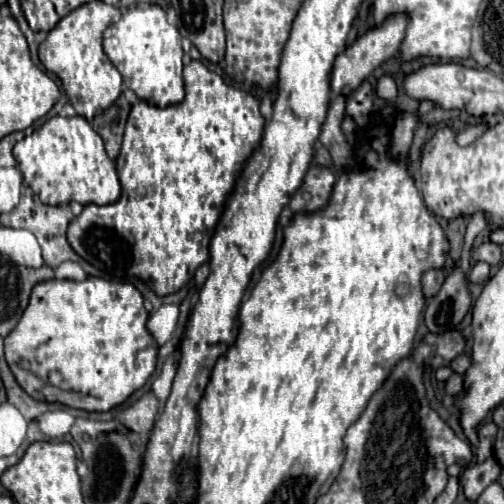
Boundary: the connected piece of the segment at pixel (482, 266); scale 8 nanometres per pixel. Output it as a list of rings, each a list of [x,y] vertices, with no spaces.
[[[476,262],[472,272],[470,272],[470,282],[472,284],[482,284],[490,278],[490,266],[486,262]]]

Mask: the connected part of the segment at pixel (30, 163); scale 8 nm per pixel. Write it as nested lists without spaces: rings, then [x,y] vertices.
[[[54,116],[54,118],[50,118],[42,128],[34,130],[30,136],[26,136],[24,140],[20,140],[16,144],[14,156],[16,156],[20,172],[24,174],[24,182],[38,194],[38,198],[44,204],[58,206],[58,204],[80,202],[82,206],[86,206],[86,204],[100,204],[102,206],[102,204],[112,204],[120,198],[122,186],[120,186],[118,174],[116,174],[116,164],[108,158],[102,138],[94,132],[94,128],[82,116],[74,116],[74,118]]]

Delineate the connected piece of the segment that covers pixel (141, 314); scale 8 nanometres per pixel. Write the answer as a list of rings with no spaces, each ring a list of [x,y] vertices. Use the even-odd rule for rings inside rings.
[[[88,277],[84,282],[74,282],[74,280],[46,280],[36,284],[36,288],[32,290],[30,296],[30,304],[24,310],[20,324],[10,332],[8,340],[4,342],[6,348],[6,362],[14,374],[14,378],[18,380],[18,384],[34,398],[40,402],[62,402],[70,408],[80,408],[80,410],[88,410],[88,412],[108,412],[114,406],[122,404],[130,394],[134,394],[138,388],[142,388],[146,384],[146,380],[152,376],[152,372],[156,370],[156,356],[158,356],[158,344],[154,342],[154,338],[150,336],[148,328],[146,328],[146,320],[148,320],[148,312],[144,308],[144,298],[142,294],[134,288],[134,284],[128,282],[113,281],[101,277]]]

